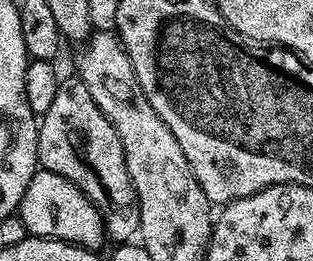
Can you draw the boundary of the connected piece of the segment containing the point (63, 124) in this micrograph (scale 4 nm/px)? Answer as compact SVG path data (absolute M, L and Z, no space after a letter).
M81 79L59 80L52 107L41 114L38 127L38 164L68 179L96 206L102 216L106 236L114 243L126 243L138 237L140 207L130 182L124 147L113 123L92 103L88 87Z

